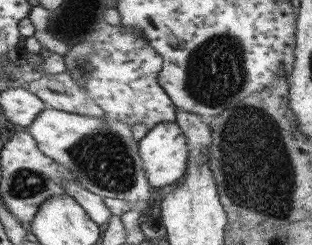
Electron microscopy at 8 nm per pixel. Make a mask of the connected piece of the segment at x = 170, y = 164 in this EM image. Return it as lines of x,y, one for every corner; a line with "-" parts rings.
175,121
158,123
138,142
149,183
162,190
184,177
188,165
188,139

